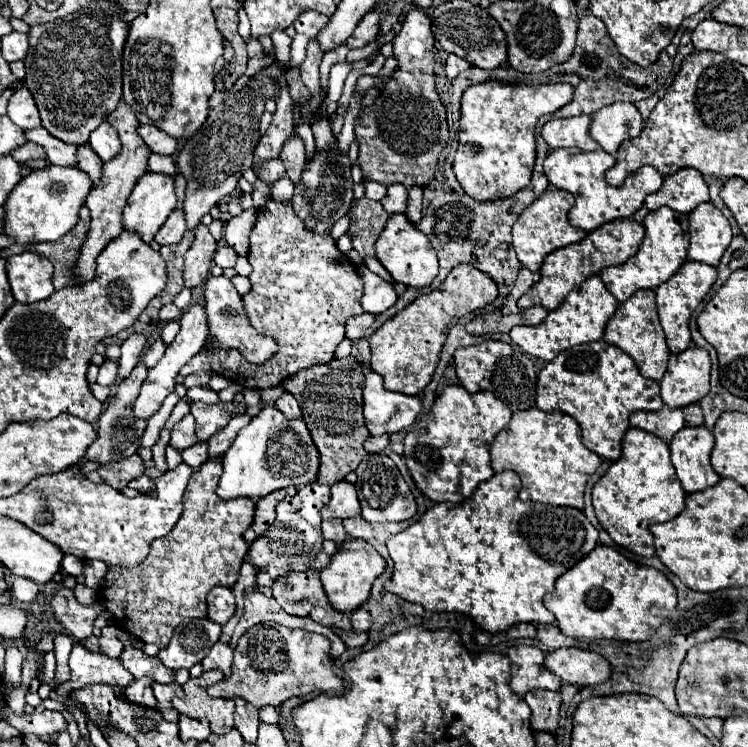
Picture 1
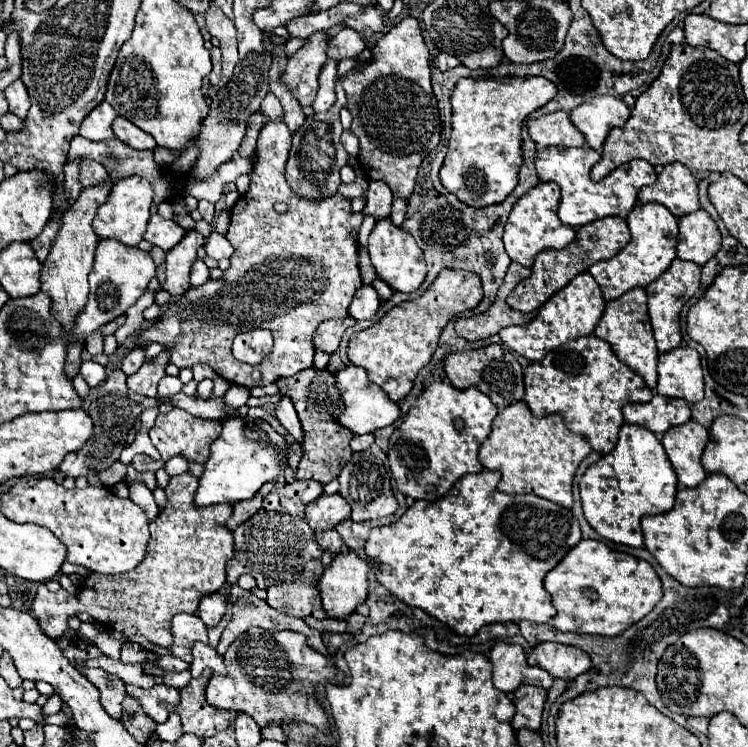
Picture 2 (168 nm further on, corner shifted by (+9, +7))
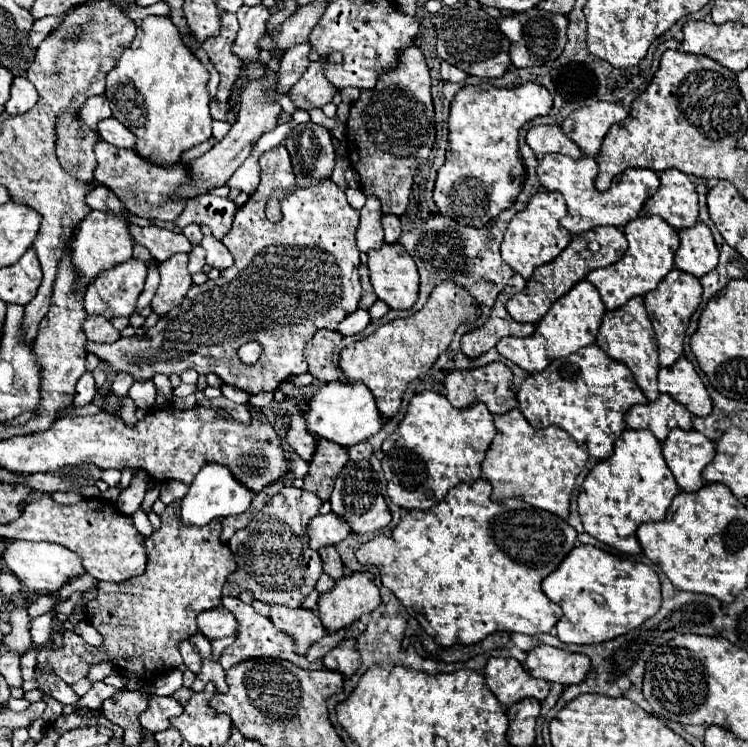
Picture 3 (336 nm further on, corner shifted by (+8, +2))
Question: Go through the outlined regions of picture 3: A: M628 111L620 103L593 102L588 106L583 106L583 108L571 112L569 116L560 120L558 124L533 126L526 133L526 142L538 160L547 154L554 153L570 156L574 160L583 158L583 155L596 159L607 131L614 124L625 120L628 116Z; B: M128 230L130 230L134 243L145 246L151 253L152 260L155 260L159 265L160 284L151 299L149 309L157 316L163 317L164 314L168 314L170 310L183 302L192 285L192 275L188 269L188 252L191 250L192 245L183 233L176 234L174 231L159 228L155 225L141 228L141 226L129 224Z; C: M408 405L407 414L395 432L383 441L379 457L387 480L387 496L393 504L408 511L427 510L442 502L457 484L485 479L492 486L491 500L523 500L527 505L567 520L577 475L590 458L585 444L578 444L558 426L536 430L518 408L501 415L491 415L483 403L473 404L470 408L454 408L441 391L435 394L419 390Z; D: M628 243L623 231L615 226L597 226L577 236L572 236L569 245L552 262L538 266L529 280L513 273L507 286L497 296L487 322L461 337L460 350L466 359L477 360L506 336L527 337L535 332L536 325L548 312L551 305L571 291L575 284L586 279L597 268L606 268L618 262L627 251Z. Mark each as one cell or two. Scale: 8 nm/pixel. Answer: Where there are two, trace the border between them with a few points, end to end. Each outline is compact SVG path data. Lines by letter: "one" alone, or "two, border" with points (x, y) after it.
A: two, border (558, 124), (560, 129), (584, 154)
B: two, border (187, 253), (175, 253), (158, 263)
C: two, border (494, 415), (493, 425), (495, 433), (480, 463), (480, 478)
D: two, border (526, 280), (524, 287), (506, 303), (505, 308), (516, 321), (535, 325)

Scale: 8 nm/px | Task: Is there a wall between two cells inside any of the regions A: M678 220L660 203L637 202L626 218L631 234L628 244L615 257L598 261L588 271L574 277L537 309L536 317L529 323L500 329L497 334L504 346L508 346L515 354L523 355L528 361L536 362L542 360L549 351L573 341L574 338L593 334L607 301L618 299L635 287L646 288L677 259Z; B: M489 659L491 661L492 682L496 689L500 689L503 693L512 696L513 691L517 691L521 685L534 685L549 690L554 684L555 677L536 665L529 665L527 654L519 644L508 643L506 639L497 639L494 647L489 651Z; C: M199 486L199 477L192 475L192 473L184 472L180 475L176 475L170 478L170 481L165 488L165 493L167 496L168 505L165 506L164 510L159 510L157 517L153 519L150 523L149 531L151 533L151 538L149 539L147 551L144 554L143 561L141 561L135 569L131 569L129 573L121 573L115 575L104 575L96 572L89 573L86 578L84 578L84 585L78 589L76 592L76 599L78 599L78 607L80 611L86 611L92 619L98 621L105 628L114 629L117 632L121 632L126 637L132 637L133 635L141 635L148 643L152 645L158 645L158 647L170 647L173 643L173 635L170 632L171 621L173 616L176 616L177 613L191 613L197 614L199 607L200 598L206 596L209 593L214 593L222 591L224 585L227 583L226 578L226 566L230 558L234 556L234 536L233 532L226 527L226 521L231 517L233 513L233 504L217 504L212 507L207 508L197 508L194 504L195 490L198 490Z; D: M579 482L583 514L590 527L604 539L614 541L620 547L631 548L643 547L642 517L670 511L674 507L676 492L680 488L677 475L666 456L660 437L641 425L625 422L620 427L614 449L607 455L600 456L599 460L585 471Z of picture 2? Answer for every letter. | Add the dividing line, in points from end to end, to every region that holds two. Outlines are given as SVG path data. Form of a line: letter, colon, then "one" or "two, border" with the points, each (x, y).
A: two, border (589, 271), (598, 286), (606, 301)
B: one
C: one
D: one

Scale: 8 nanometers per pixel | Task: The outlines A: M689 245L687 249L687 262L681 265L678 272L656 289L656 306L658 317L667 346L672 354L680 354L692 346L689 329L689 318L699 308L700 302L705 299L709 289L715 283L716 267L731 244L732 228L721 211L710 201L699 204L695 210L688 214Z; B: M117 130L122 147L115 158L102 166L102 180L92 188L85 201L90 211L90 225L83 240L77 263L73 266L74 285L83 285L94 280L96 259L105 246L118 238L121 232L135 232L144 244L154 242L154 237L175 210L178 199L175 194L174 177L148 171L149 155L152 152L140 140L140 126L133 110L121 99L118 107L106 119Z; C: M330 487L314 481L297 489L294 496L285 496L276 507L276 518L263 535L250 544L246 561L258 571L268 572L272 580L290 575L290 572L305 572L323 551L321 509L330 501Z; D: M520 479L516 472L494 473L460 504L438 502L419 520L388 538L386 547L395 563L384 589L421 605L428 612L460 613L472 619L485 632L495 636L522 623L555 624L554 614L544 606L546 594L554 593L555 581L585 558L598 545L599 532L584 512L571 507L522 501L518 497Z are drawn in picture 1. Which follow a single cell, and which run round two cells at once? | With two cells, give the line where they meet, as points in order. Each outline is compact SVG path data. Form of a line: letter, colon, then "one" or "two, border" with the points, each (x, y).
A: two, border (688, 259), (708, 263), (715, 267)
B: two, border (147, 170), (132, 188), (122, 209), (121, 227), (123, 231)
C: one
D: one

